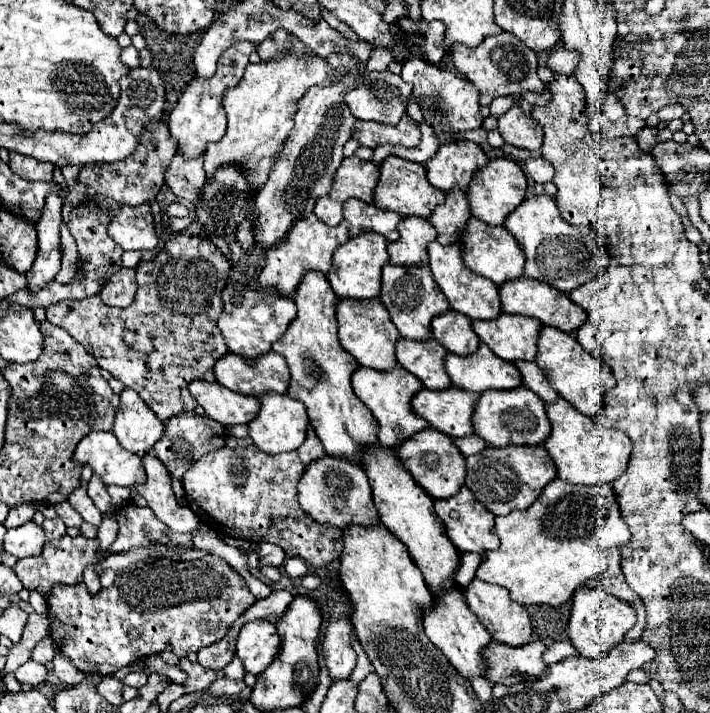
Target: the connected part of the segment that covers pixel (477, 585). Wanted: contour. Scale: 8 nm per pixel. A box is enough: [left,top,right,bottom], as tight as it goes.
[464,579,532,647]

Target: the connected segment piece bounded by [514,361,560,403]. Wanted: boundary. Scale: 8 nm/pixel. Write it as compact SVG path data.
M516 361L514 363L520 371L522 371L522 379L524 379L524 385L528 389L532 389L534 393L538 393L546 403L554 403L560 395L550 387L550 383L546 383L546 377L542 375L540 367L532 361Z

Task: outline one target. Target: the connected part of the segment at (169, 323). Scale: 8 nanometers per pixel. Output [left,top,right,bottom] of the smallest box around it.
[46,185,230,421]

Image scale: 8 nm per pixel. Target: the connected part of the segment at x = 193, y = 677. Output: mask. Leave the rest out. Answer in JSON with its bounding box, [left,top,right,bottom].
[180,659,222,693]

